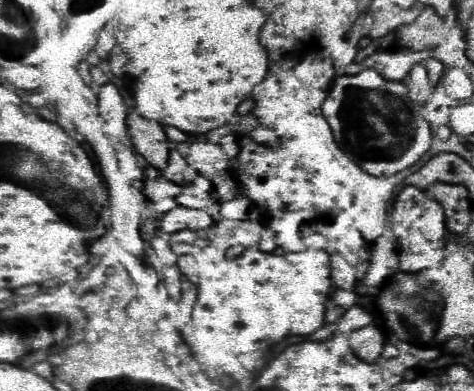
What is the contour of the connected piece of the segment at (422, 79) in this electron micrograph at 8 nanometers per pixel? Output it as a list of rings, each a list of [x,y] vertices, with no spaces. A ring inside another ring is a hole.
[[[415,65],[411,75],[403,81],[403,85],[409,89],[409,99],[413,103],[419,103],[419,105],[423,105],[429,99],[431,91],[433,91],[433,87],[429,85],[427,71],[425,71],[423,65]]]

